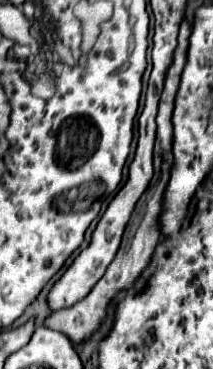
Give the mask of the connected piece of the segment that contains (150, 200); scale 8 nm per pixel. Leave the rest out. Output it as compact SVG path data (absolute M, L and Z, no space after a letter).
M187 20L181 22L181 30L179 30L179 42L177 42L177 48L173 52L173 62L165 74L165 82L163 82L163 92L161 92L161 98L159 98L159 112L157 112L157 138L155 138L155 152L153 152L153 168L155 168L155 174L151 178L151 184L149 188L143 192L143 196L139 198L139 202L135 204L135 210L131 214L131 220L127 222L125 226L125 232L123 232L123 240L121 240L121 246L119 246L119 252L117 256L113 258L113 262L109 264L107 272L103 274L103 278L93 286L93 290L81 300L77 302L75 306L71 308L65 308L65 310L59 310L59 312L53 312L47 320L45 320L45 326L51 328L51 330L59 330L63 334L67 334L75 344L83 344L87 342L97 330L99 326L103 324L103 318L107 316L107 308L111 304L111 300L123 292L123 290L129 290L135 286L137 278L143 274L143 270L147 268L147 264L151 262L151 256L153 256L153 250L155 246L159 244L159 230L157 230L157 222L159 222L159 208L161 208L161 196L165 192L165 186L167 186L167 180L169 180L169 170L171 170L171 140L173 140L173 124L171 124L171 112L173 112L173 104L175 104L175 92L179 88L179 76L183 72L183 66L185 66L185 52L187 52L187 40L189 40L189 34L191 34L191 26Z

